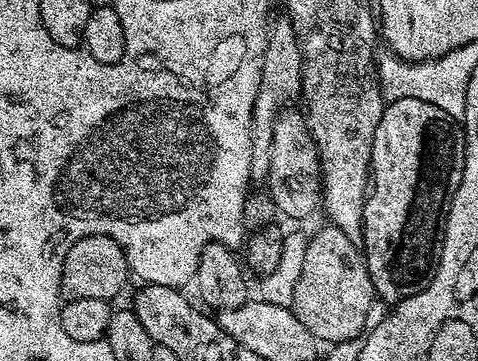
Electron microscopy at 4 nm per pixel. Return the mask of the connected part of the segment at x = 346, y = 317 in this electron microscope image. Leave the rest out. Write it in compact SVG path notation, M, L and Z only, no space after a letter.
M325 224L313 239L310 237L306 241L303 268L291 303L293 315L318 343L351 341L362 337L367 308L374 298L371 276L358 247L343 236L338 226Z

